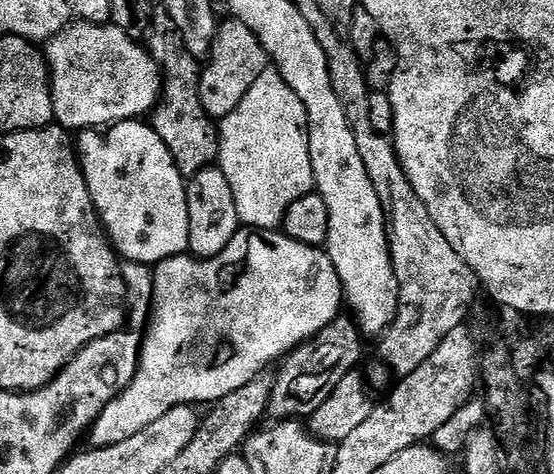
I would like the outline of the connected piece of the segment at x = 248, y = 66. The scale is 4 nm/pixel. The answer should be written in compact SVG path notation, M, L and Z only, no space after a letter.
M228 17L216 28L216 36L212 42L212 54L208 56L200 72L200 96L202 109L211 119L222 120L242 105L242 97L250 93L254 81L262 77L262 73L270 65L268 54L262 49L262 41L250 33L242 21Z

